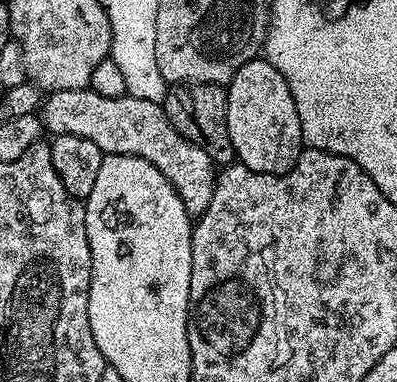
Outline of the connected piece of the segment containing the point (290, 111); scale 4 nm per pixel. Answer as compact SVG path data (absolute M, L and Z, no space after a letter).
M266 59L251 61L232 76L226 92L230 143L234 143L236 161L259 173L285 173L294 168L306 146L294 95L290 95L279 71Z

